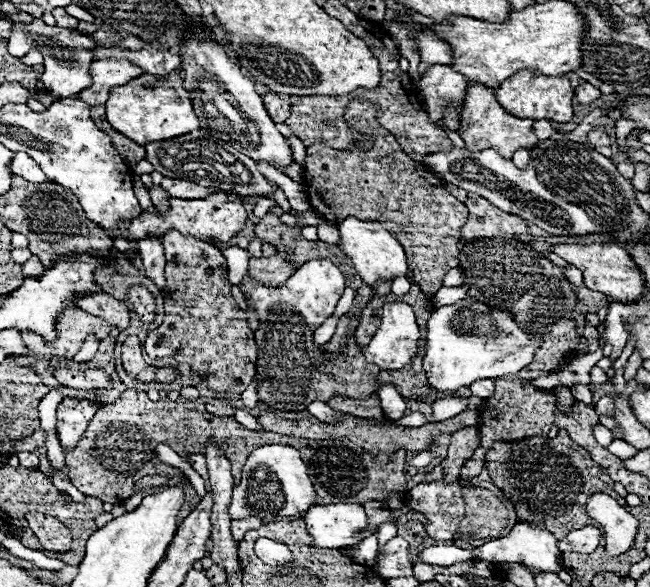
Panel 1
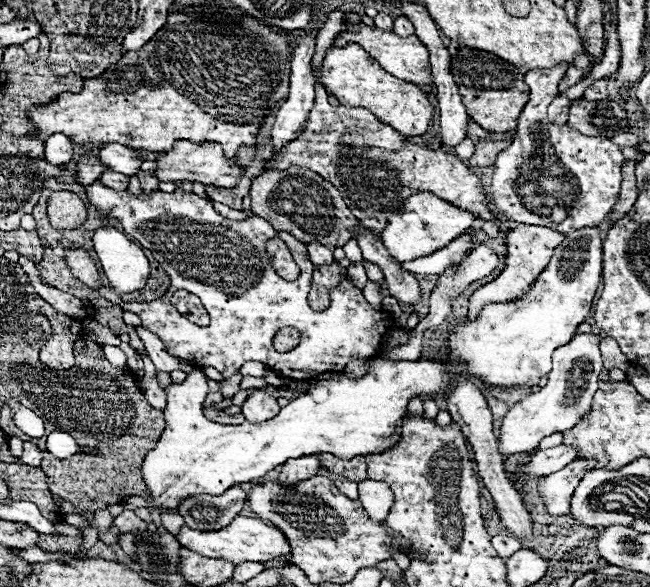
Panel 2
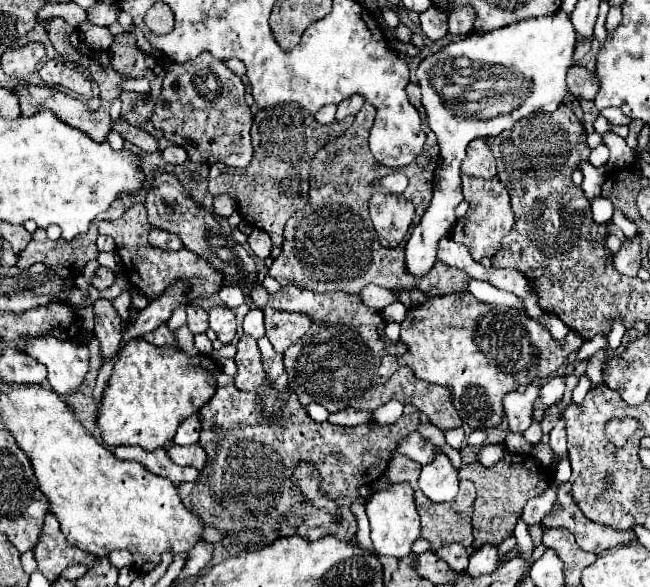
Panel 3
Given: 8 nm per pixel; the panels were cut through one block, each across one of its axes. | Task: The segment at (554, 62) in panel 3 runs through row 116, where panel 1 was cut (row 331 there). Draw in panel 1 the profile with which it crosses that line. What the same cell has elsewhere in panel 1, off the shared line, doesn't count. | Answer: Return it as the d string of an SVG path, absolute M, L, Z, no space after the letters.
M470 298L452 304L452 306L440 306L434 310L434 314L428 320L428 350L424 356L424 372L428 376L428 382L438 392L456 392L464 386L470 386L478 378L498 378L506 374L514 374L522 370L526 364L532 362L534 350L542 344L534 334L524 332L518 328L518 322L512 320L512 316L504 310L490 308L484 304L478 304Z

